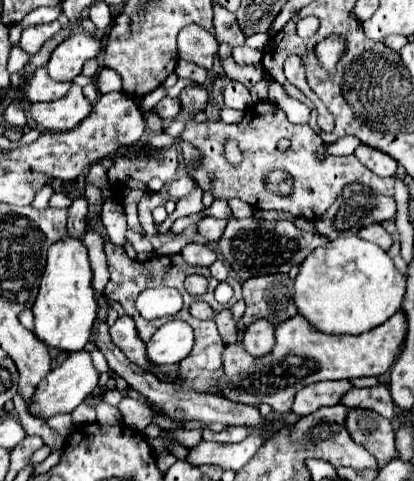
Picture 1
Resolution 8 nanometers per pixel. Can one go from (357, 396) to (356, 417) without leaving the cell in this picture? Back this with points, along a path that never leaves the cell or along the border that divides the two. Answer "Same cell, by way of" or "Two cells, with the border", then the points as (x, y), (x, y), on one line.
Two cells, with the border (348, 407), (366, 408), (369, 410), (374, 410), (376, 413), (382, 414), (385, 418), (388, 418), (389, 420), (394, 420)

